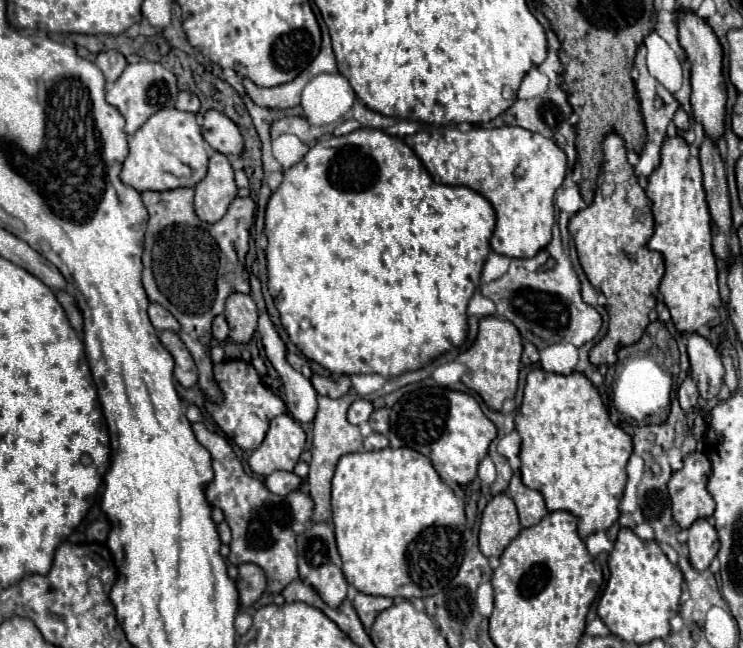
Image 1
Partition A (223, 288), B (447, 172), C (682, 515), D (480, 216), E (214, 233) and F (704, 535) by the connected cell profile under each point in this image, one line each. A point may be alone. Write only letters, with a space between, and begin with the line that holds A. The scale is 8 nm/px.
A E
B
C
D
F

